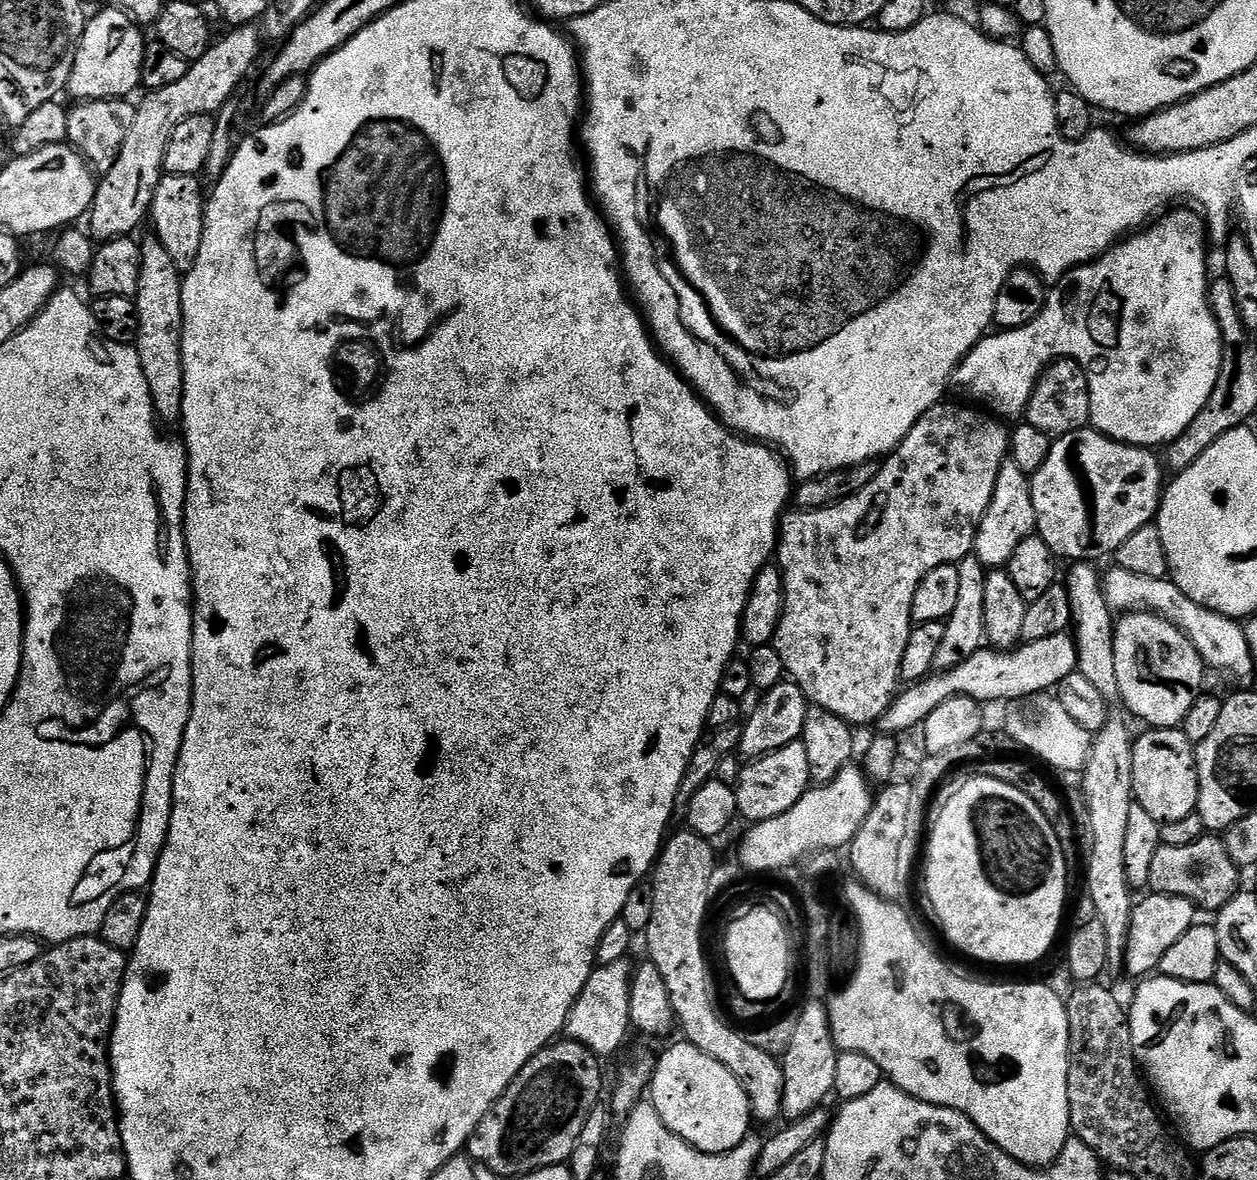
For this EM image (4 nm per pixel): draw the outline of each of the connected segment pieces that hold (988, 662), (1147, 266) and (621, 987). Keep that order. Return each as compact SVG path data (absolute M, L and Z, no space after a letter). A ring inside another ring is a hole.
M1059 632L1050 638L1042 638L1039 642L1021 643L1009 651L985 646L970 654L970 658L966 658L966 662L958 666L929 674L925 680L909 683L892 701L886 714L880 716L879 731L884 734L897 734L896 732L908 732L911 728L919 729L938 706L959 696L974 699L981 706L988 706L995 700L1020 700L1023 696L1039 697L1059 686L1062 678L1077 671L1077 662L1076 642L1068 632Z
M1184 206L1172 211L1161 215L1151 226L1121 240L1097 260L1079 264L1055 281L1042 314L1038 314L1034 322L985 335L957 366L954 384L974 399L981 400L985 404L981 405L997 417L1023 417L1045 368L1056 363L1058 358L1077 360L1088 375L1090 424L1097 432L1112 440L1141 446L1163 445L1178 439L1190 422L1198 418L1198 410L1206 406L1218 382L1225 343L1208 305L1210 275L1208 252L1204 249L1205 221L1199 215L1196 217L1187 212Z
M627 959L601 964L592 969L582 994L574 1002L566 1025L567 1039L577 1040L582 1046L601 1058L612 1056L624 1044L632 1028L630 1018L630 990L632 989L633 965Z

